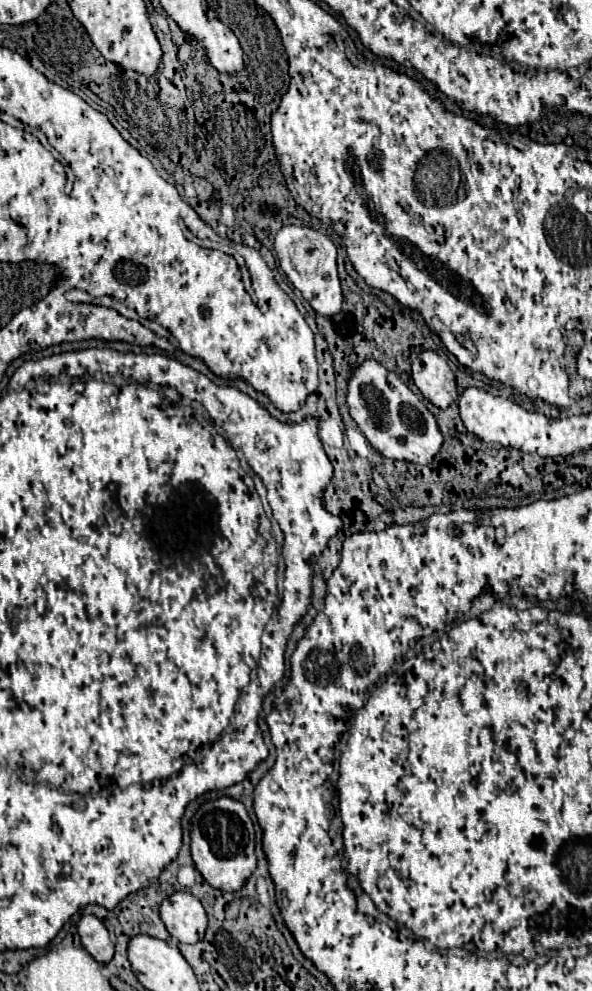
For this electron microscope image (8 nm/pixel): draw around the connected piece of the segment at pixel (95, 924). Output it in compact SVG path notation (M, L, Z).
M82 916L78 922L78 934L82 938L82 946L88 950L92 958L100 964L108 964L114 954L114 944L108 936L106 926L94 916Z

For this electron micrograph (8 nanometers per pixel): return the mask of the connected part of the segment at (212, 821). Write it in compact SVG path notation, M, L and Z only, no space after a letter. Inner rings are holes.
M222 796L200 806L192 818L192 858L204 880L224 892L236 892L256 870L256 832L242 802Z

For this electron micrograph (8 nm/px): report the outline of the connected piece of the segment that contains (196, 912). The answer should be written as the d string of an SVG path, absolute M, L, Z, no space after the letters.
M174 892L160 906L160 918L172 938L184 944L196 944L208 928L206 910L188 892Z

